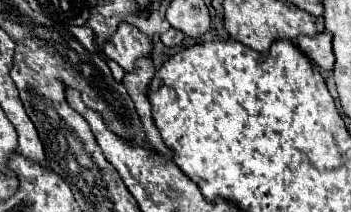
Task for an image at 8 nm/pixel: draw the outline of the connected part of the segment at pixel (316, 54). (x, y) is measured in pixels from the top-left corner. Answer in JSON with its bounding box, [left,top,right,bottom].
[296,31,334,71]

